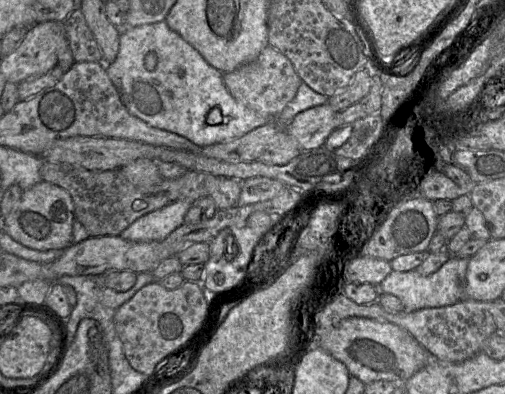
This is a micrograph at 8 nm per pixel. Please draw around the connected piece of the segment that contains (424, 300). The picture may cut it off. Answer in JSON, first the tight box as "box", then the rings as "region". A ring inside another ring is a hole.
{"box":[381,257,470,312],"region":[[[450,257],[438,271],[428,276],[421,275],[417,270],[408,272],[392,271],[381,283],[383,293],[399,298],[404,306],[403,312],[413,312],[424,308],[439,308],[454,305],[464,299],[466,272],[470,257]]]}

